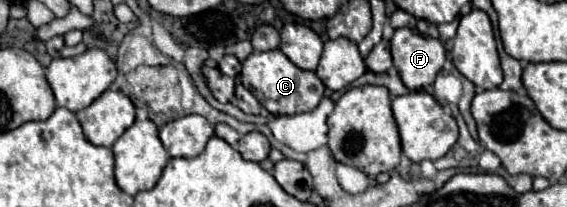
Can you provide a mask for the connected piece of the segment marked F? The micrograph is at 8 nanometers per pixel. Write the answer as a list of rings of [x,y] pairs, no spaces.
[[[408,27],[394,31],[390,53],[400,79],[410,91],[432,85],[446,61],[446,49],[440,39],[426,37]]]

